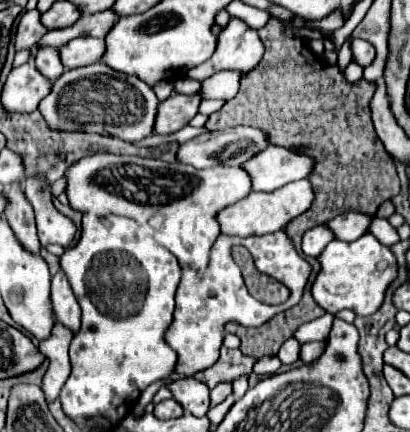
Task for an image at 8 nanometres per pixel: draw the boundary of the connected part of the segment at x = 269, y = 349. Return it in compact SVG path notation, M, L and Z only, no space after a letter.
M305 289L301 303L297 307L275 315L269 319L269 323L263 323L261 327L243 327L235 321L229 321L225 325L227 333L235 333L241 339L241 351L245 355L251 355L255 359L265 355L277 355L279 347L293 335L293 331L307 321L313 321L317 317L325 315L321 307L313 301L309 289Z

